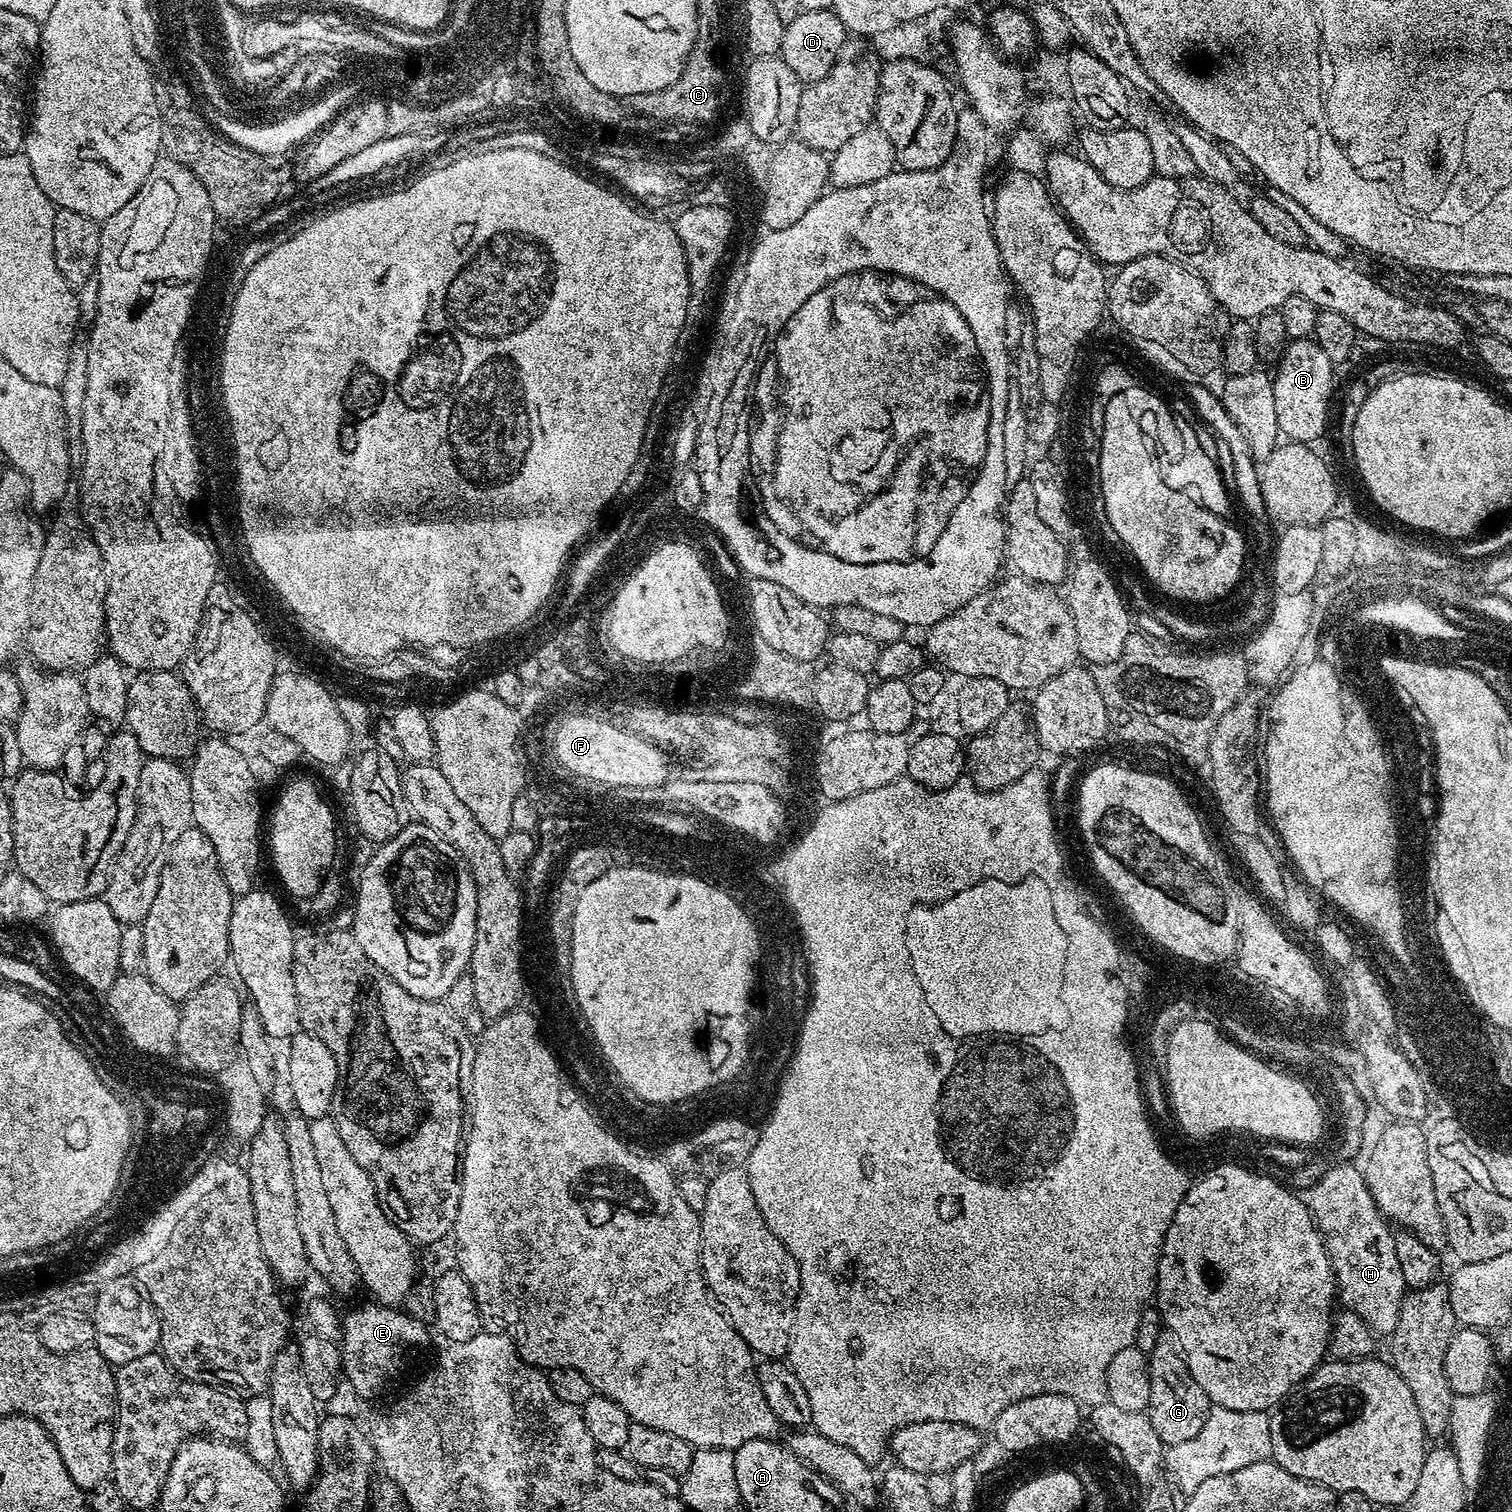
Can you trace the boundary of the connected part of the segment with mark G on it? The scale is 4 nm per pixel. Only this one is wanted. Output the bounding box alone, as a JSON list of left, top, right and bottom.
[1146,1331,1210,1446]

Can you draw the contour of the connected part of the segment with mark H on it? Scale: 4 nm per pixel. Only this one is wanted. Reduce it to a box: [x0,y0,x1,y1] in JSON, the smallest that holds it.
[1306,1162,1406,1334]

